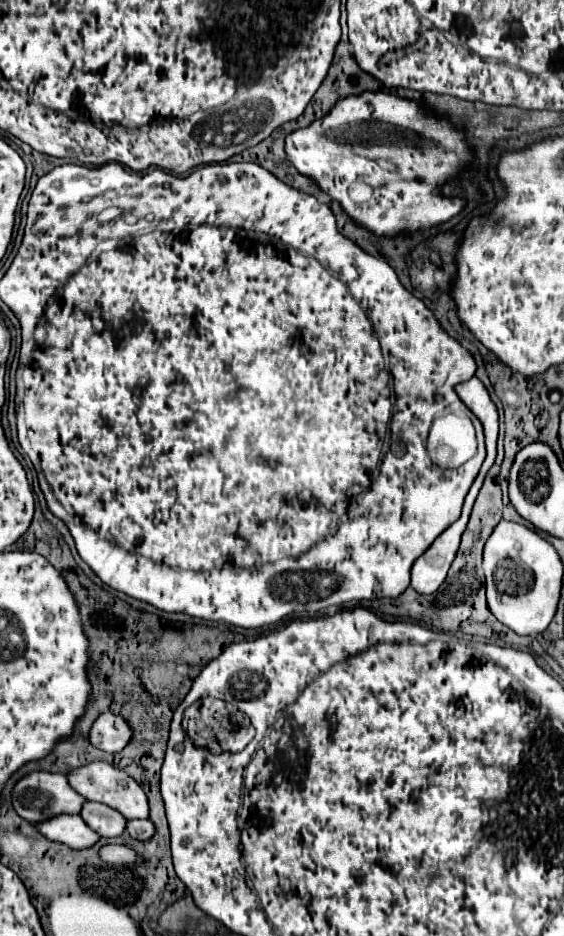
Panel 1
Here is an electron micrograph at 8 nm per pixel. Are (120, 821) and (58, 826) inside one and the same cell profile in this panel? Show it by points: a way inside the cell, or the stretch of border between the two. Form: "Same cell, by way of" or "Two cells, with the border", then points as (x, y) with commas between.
Two cells, with the border (80, 816), (83, 818), (83, 821), (85, 821), (85, 823), (89, 825), (91, 829), (94, 829), (99, 835), (101, 835), (102, 838)

